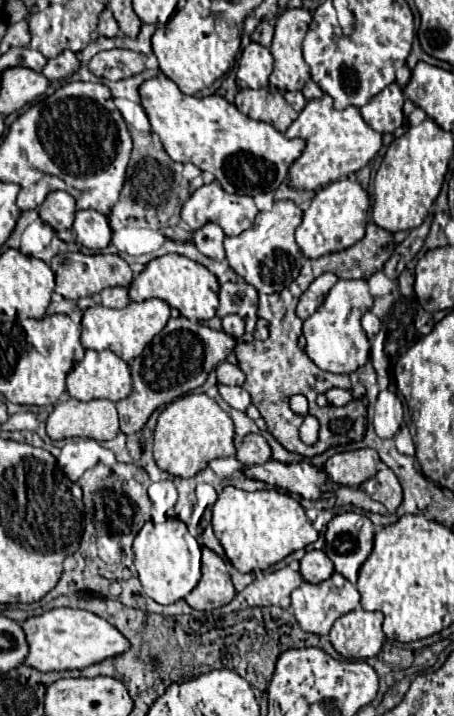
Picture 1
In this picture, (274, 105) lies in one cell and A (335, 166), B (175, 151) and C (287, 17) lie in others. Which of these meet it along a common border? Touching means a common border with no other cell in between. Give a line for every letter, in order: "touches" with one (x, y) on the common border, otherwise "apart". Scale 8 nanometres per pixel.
A: touches (291, 124)
B: touches (257, 120)
C: touches (279, 91)

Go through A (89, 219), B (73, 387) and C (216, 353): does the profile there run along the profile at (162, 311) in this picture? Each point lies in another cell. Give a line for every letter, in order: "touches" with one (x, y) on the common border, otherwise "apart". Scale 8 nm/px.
A: apart
B: touches (109, 350)
C: touches (150, 340)

